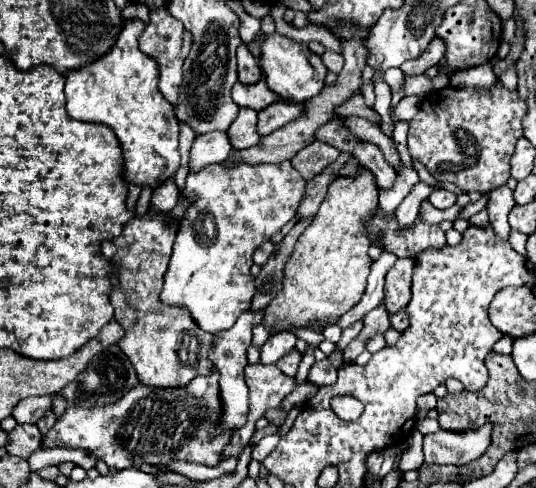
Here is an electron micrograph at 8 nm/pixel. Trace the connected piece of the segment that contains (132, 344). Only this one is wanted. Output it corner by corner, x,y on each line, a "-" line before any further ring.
148,208
142,216
132,216
124,226
122,234
114,240
106,240
102,244
102,254
114,262
114,272
120,280
120,286
112,290
112,306
114,306
114,320
124,328
124,338
118,342
120,350
132,360
136,374
142,384
148,386
184,386
194,376
206,374
212,368
208,352
214,344
214,334
204,332
192,314
180,306
168,306
160,300
160,292
164,286
164,274
168,270
168,260
172,256
172,244
178,234
178,222
172,218
170,212
156,212

